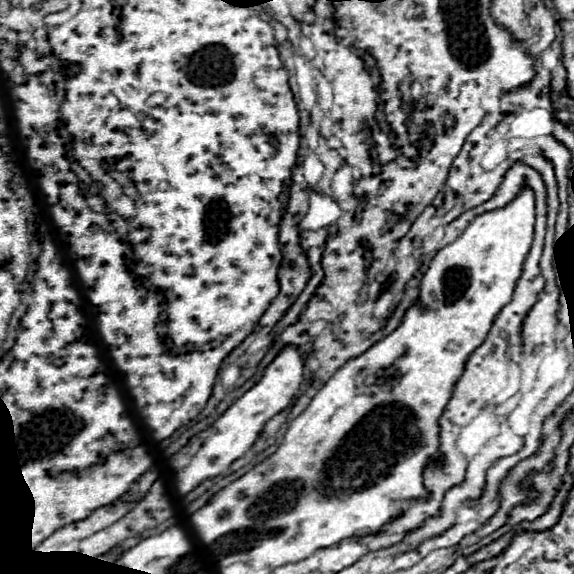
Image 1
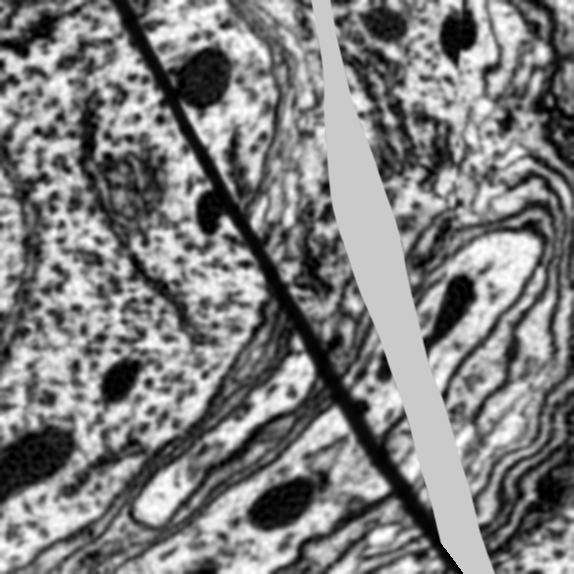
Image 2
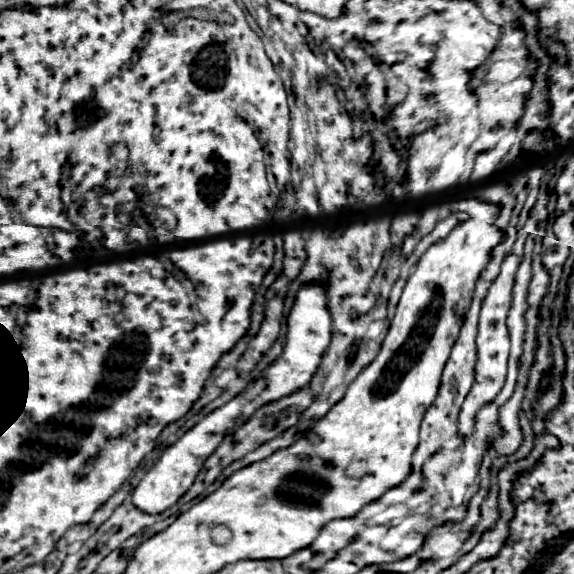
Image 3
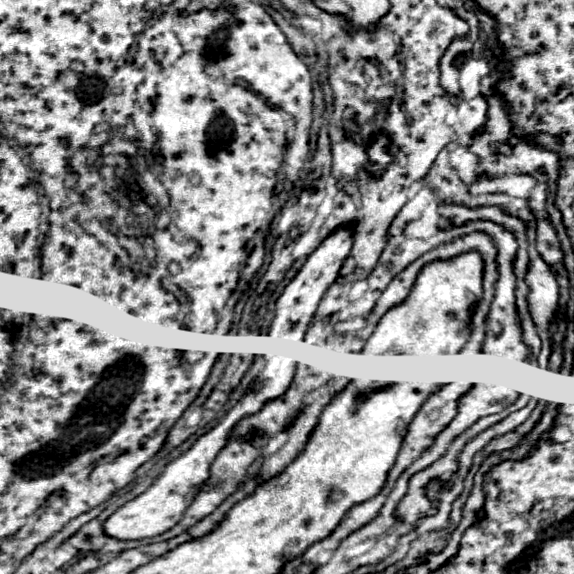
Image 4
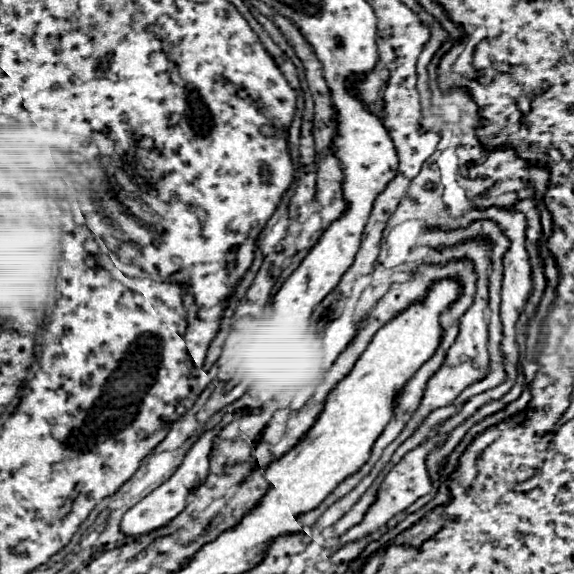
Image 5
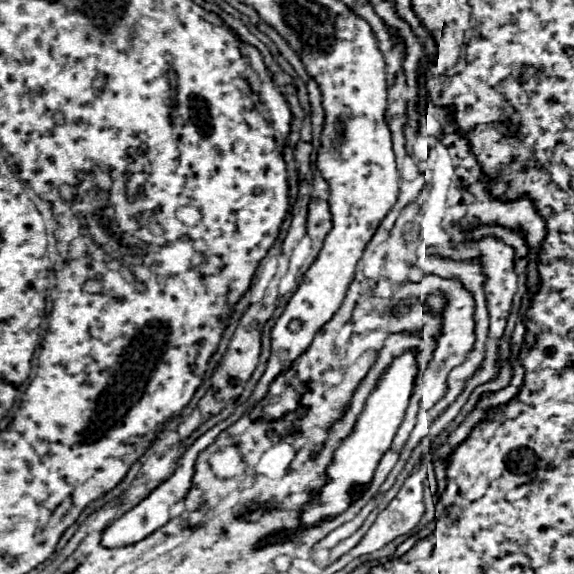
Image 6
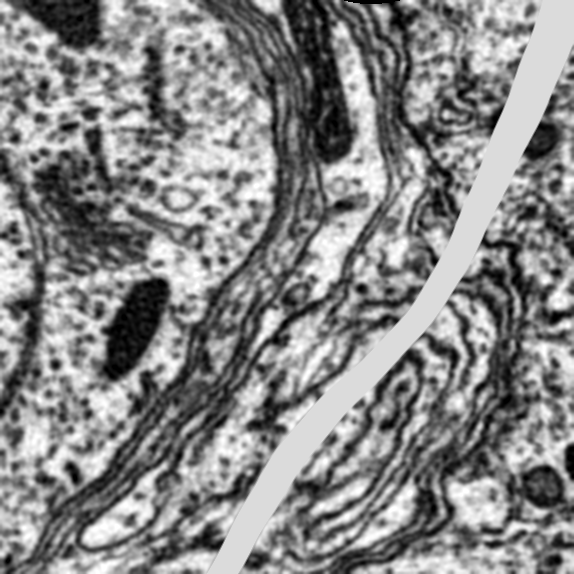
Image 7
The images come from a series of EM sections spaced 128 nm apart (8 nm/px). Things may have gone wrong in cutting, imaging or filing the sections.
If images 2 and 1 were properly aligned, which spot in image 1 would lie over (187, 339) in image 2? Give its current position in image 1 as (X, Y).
(165, 348)

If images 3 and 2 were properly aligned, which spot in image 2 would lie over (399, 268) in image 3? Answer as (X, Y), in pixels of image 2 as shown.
(358, 311)

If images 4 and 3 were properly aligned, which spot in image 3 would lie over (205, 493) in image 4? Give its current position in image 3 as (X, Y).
(210, 467)

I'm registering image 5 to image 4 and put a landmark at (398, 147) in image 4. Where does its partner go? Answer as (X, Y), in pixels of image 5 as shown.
(392, 150)

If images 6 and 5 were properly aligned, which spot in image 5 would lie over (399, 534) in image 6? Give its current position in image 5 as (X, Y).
(389, 509)

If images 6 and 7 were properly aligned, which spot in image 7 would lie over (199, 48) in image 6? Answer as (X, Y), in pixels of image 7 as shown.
(194, 27)

